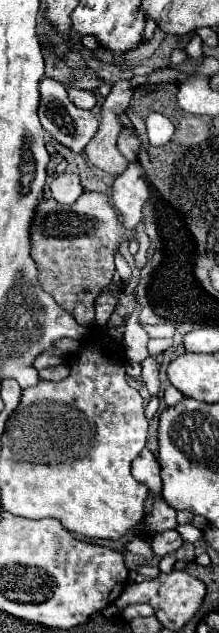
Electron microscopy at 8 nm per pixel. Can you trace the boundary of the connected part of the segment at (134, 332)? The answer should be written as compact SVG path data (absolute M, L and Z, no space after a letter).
M141 306L130 314L124 331L124 355L129 362L141 363L149 356L147 344L149 337L139 324Z

